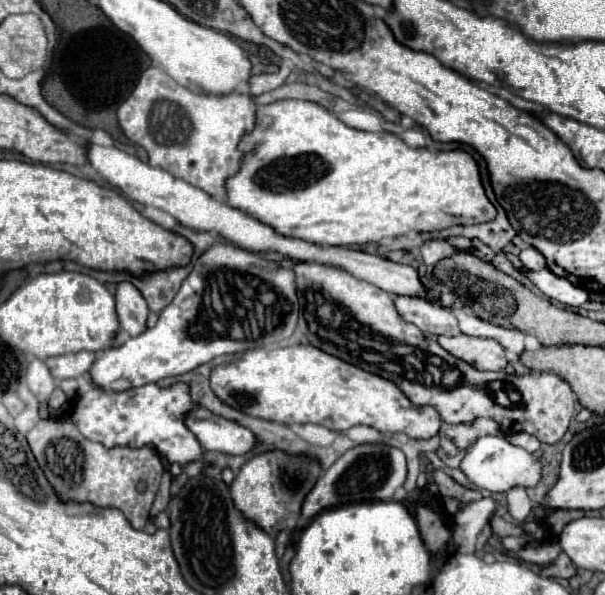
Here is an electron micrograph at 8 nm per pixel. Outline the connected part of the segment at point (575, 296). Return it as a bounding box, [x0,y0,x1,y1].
[527,269,589,307]

